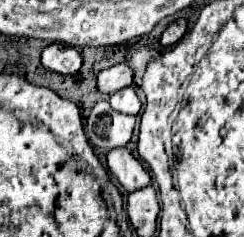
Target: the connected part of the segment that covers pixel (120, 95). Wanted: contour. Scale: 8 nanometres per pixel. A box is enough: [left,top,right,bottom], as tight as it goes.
[109,87,141,115]

